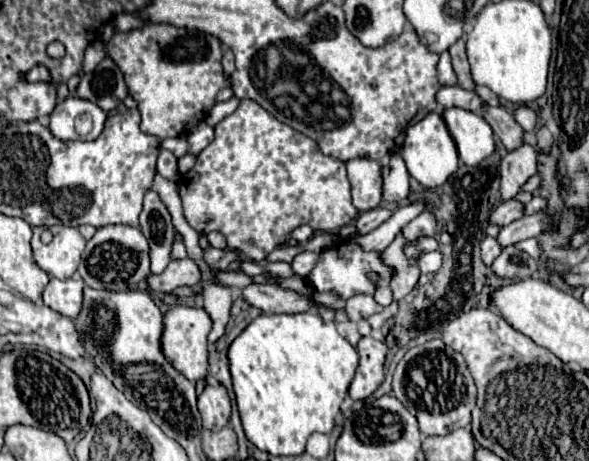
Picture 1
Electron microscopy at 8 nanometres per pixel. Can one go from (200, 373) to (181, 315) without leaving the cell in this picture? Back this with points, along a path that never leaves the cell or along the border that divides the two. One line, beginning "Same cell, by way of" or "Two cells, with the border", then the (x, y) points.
Same cell, by way of (195, 360), (199, 322)

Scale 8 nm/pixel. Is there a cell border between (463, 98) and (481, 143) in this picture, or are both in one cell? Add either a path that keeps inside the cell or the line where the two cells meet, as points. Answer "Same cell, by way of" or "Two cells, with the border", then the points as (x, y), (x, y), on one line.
Two cells, with the border (442, 110), (454, 108), (456, 106), (457, 108), (465, 109), (466, 111), (472, 111), (472, 113), (480, 114)

